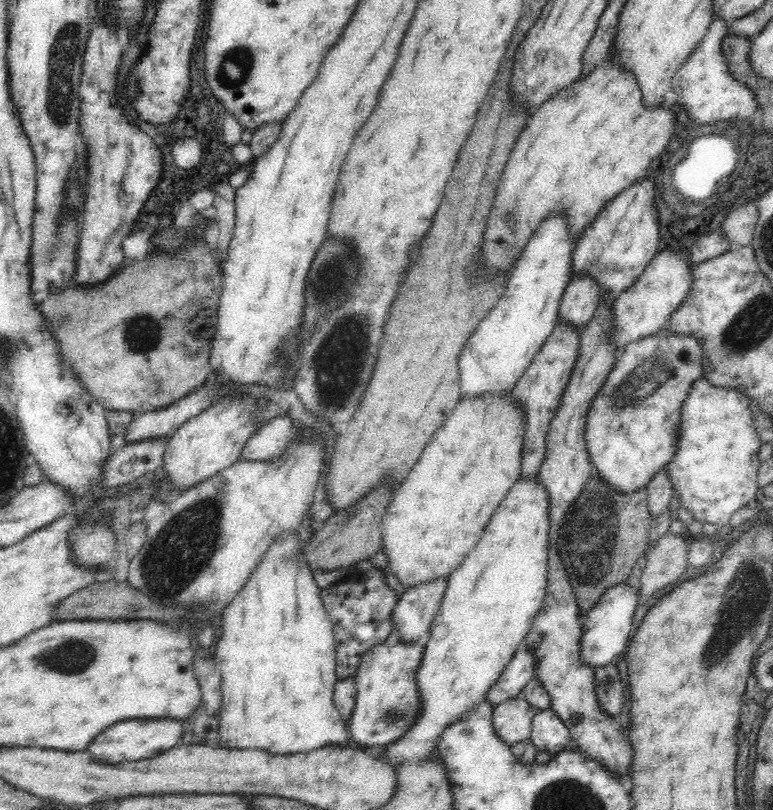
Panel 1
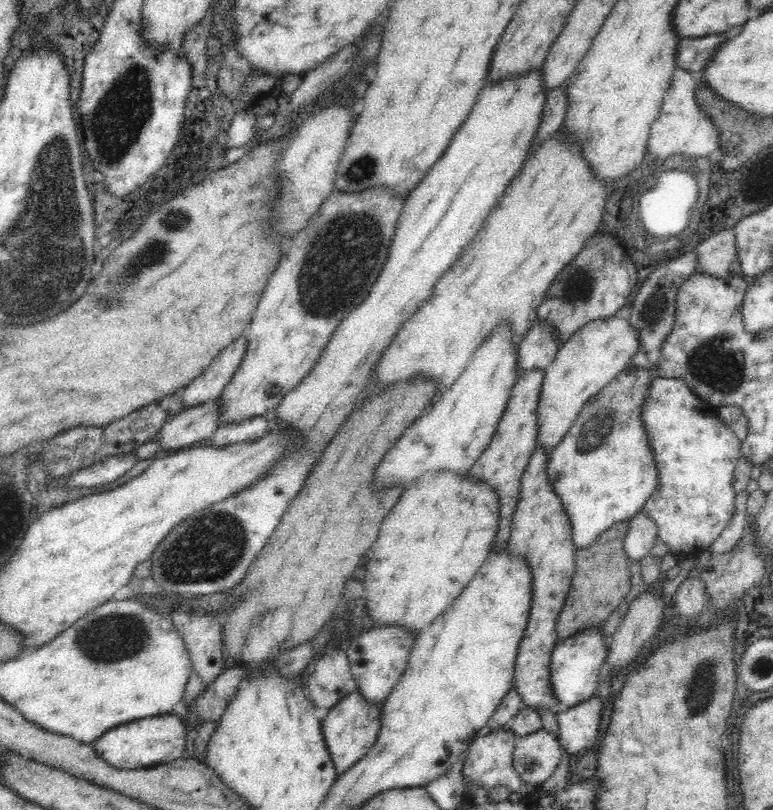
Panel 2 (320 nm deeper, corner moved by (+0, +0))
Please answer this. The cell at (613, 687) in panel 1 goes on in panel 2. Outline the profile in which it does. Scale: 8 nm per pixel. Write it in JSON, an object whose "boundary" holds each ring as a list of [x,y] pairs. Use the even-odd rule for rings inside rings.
{"boundary":[[[593,695],[571,709],[555,713],[558,730],[554,735],[562,752],[576,755],[596,742],[601,712],[602,702]]]}

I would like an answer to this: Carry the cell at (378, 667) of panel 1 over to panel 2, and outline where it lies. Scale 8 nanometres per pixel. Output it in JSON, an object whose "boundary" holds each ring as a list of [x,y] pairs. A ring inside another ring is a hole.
{"boundary":[[[352,691],[332,706],[321,720],[320,729],[322,729],[326,749],[328,749],[328,756],[334,765],[336,778],[368,754],[376,743],[380,730],[380,718],[382,718],[382,706],[383,703],[368,703],[360,691]]]}

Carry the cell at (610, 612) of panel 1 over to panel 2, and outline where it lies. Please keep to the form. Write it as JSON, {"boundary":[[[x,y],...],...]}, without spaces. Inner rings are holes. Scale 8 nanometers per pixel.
{"boundary":[[[592,628],[576,633],[564,641],[558,641],[552,651],[549,666],[548,681],[552,687],[552,693],[558,701],[558,712],[571,709],[582,701],[592,697],[596,688],[596,678],[600,674],[600,668],[606,660],[608,649],[604,645],[602,629]]]}

